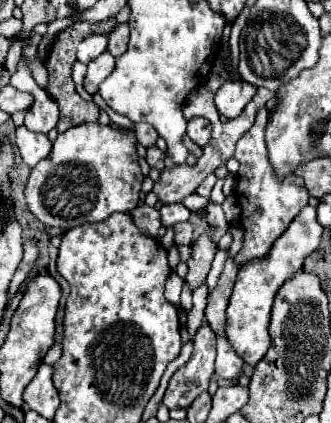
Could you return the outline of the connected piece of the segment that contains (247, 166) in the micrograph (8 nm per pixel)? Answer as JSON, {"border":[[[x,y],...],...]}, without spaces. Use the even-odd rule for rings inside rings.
{"border":[[[266,106],[258,110],[254,126],[238,140],[236,144],[236,160],[240,162],[238,170],[238,204],[242,208],[240,214],[240,224],[244,228],[244,238],[242,238],[242,248],[236,254],[234,262],[238,268],[246,266],[252,260],[266,258],[274,246],[274,242],[286,232],[288,224],[298,216],[298,212],[308,204],[308,190],[304,186],[304,180],[298,174],[292,174],[292,178],[286,178],[280,182],[268,162],[268,152],[266,152],[266,142],[264,142],[264,128],[268,122],[268,110]]]}

